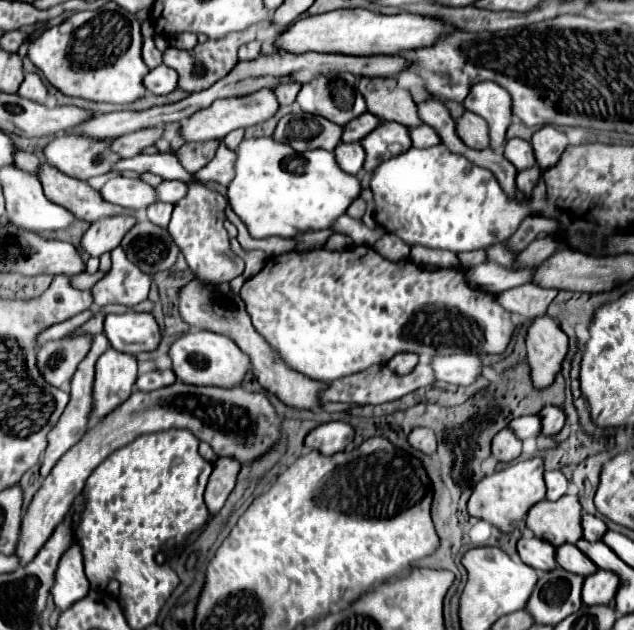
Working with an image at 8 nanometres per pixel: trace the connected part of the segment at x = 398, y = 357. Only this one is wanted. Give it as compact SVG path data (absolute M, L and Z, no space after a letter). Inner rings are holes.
M395 354L389 362L387 362L387 368L395 374L409 374L411 368L415 368L417 364L417 354Z

